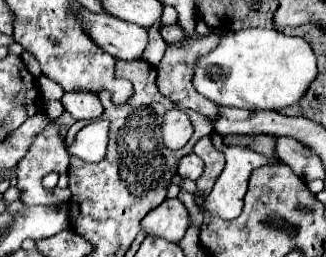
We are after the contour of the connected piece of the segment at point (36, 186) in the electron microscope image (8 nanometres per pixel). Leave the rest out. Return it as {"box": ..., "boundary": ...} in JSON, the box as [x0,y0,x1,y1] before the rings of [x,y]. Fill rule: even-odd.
{"box":[18,123,70,205],"boundary":[[[48,123],[42,133],[36,137],[36,141],[32,143],[30,151],[26,153],[26,157],[18,163],[18,187],[22,191],[22,201],[26,205],[58,205],[58,203],[64,203],[70,199],[70,191],[68,189],[54,189],[54,193],[48,193],[44,187],[42,187],[42,175],[48,175],[48,173],[66,173],[68,171],[68,153],[66,153],[66,145],[64,141],[58,137],[58,127],[54,123]]]}

